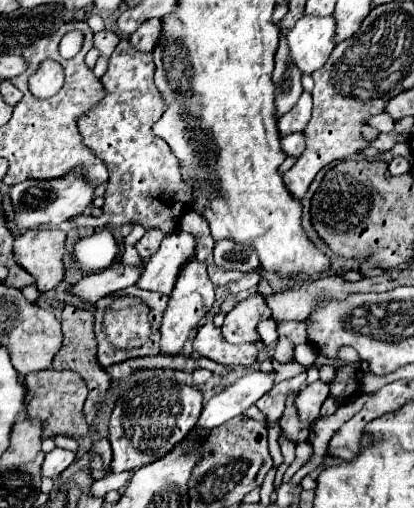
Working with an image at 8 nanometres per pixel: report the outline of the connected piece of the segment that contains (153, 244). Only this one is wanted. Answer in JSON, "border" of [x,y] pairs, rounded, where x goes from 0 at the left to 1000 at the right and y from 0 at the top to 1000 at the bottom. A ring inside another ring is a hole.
{"border":[[[365,451],[365,455],[355,455],[341,470],[336,470],[336,478],[326,482],[326,490],[331,490],[331,498],[355,514],[379,490],[384,490],[384,482],[389,482],[389,474],[394,474],[394,459],[389,455],[374,455],[374,451]]]}

